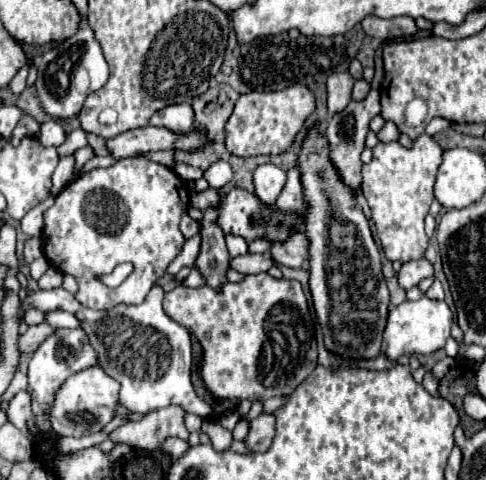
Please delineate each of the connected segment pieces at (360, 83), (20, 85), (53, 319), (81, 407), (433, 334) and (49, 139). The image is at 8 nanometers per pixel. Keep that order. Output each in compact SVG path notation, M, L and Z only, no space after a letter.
M363 79L356 80L352 91L352 99L355 100L355 102L361 102L361 100L365 100L370 89L371 86L369 82L363 81Z
M29 66L21 68L21 70L19 70L19 74L11 80L9 88L11 88L11 94L13 94L13 96L19 96L19 94L25 90L25 80L27 80L27 74L29 74Z
M55 310L55 312L49 312L47 314L47 324L51 324L53 328L79 328L79 320L69 314L69 312L63 312L63 310Z
M93 366L79 374L73 374L61 386L61 390L57 392L55 402L53 402L51 424L57 434L79 438L85 434L85 428L87 428L87 434L101 432L117 416L117 408L119 408L119 382L115 378L107 376L107 372L103 372L103 368Z
M421 296L419 300L411 302L405 300L403 304L395 306L389 312L387 328L385 328L385 354L391 360L397 360L401 354L431 354L435 350L441 350L449 338L453 324L453 314L451 308L447 306L445 300L431 300L427 296Z
M47 120L41 124L41 132L37 134L37 140L41 146L59 146L65 142L65 132L61 122L57 120Z

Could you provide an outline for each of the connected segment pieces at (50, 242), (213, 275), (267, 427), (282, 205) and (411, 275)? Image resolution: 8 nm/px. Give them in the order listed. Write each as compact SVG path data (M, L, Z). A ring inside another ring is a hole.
M145 156L125 158L109 168L97 168L77 176L69 182L63 192L55 198L55 204L45 212L43 226L43 248L49 264L63 274L71 274L79 290L75 298L93 310L111 310L117 304L141 304L151 286L167 272L171 260L183 248L183 234L179 232L181 214L189 206L189 186L173 170L163 164L151 162ZM121 262L131 262L133 272L117 288L107 288L97 280L99 274L109 274Z
M209 208L205 210L205 218L201 222L201 254L197 258L197 270L205 278L205 284L209 288L219 290L223 284L227 284L227 270L229 270L229 252L225 246L225 234L217 226L217 214L219 210Z
M261 414L249 424L249 434L245 436L245 446L251 452L265 452L275 436L275 416Z
M291 168L287 170L287 182L283 186L283 192L279 194L275 206L279 210L285 210L285 212L301 212L303 206L305 206L305 200L303 200L303 186L301 186L301 172L299 168Z
M419 258L419 260L411 260L411 262L405 262L397 274L399 278L399 286L403 286L405 290L417 286L423 278L431 278L433 276L433 266L431 262L427 262L425 258Z

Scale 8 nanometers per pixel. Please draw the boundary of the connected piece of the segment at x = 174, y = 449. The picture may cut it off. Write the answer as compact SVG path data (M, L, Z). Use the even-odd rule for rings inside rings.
M169 438L163 442L163 450L169 452L173 458L183 456L183 452L187 452L187 448L189 448L189 442L181 440L181 438Z

